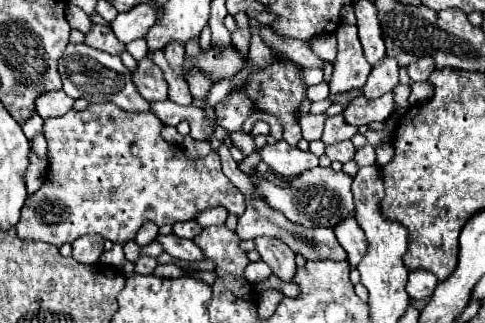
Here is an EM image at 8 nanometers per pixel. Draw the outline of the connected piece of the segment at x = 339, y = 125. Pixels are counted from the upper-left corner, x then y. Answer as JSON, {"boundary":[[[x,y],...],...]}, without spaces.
{"boundary":[[[335,114],[335,116],[329,116],[327,122],[325,122],[325,132],[323,132],[323,142],[325,144],[337,144],[337,142],[343,142],[343,140],[349,140],[357,134],[357,126],[351,126],[345,122],[343,114]]]}

